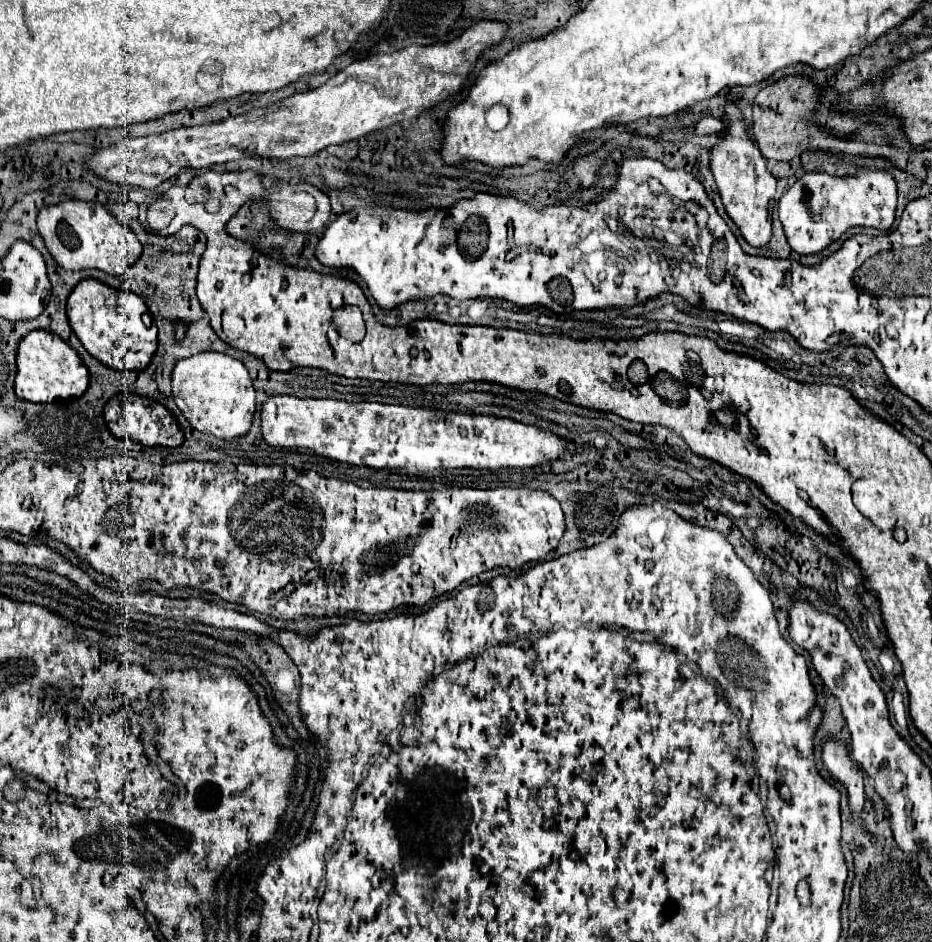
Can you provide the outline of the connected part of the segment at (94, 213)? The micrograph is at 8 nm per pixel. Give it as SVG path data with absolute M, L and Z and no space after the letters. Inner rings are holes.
M72 198L46 206L38 212L38 232L44 238L48 252L66 270L98 268L118 276L124 274L142 254L142 244L138 242L136 234L98 202Z

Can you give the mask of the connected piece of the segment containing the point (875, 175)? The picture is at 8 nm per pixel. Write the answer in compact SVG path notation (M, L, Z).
M806 170L780 198L778 216L788 244L798 254L816 254L852 226L888 230L894 224L898 186L888 170L864 170L852 176L830 176Z

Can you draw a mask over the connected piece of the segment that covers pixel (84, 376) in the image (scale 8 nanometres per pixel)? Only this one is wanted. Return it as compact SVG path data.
M34 330L20 340L18 352L16 352L16 366L18 370L14 378L14 392L18 398L28 400L28 402L52 402L56 398L80 398L88 388L88 370L84 362L80 360L80 356L60 336L50 334L46 330Z

